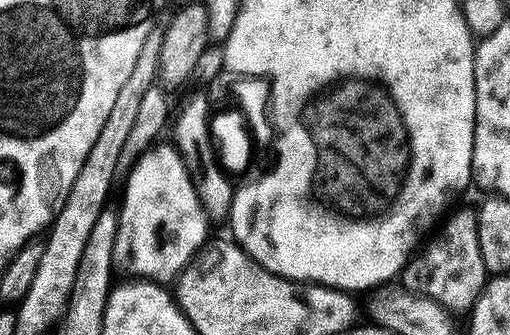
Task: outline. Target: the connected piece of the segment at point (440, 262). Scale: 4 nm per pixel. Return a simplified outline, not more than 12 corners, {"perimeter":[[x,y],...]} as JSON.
{"perimeter":[[456,211],[402,272],[407,290],[467,312],[486,282],[476,214]]}

